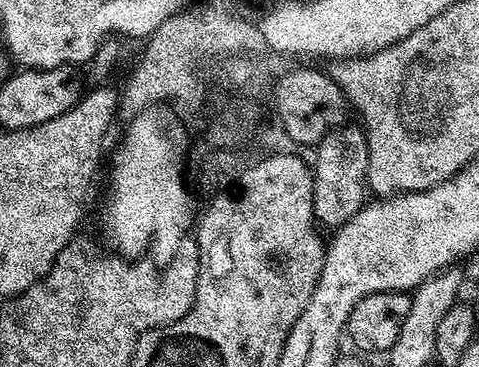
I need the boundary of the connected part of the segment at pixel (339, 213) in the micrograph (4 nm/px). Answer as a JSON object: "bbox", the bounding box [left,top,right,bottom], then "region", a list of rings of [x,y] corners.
{"bbox":[311,125,369,229],"region":[[[345,125],[340,129],[330,131],[328,135],[322,137],[320,143],[315,147],[317,164],[314,162],[311,167],[313,172],[313,217],[322,228],[336,229],[341,227],[347,221],[351,221],[351,217],[355,217],[355,213],[359,213],[359,209],[367,202],[367,180],[369,177],[367,139],[360,126],[349,126]]]}

